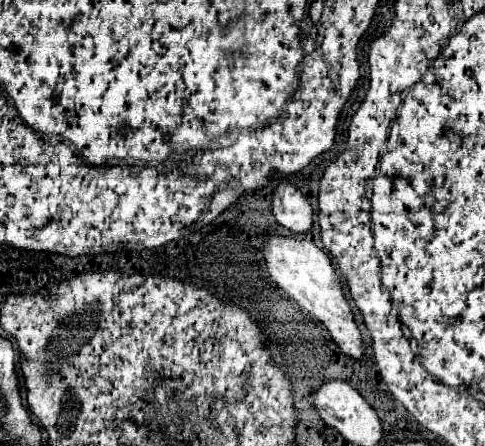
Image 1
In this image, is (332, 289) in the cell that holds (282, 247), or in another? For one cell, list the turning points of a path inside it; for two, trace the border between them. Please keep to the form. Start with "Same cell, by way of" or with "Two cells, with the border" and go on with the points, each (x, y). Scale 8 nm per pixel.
Same cell, by way of (319, 292)

